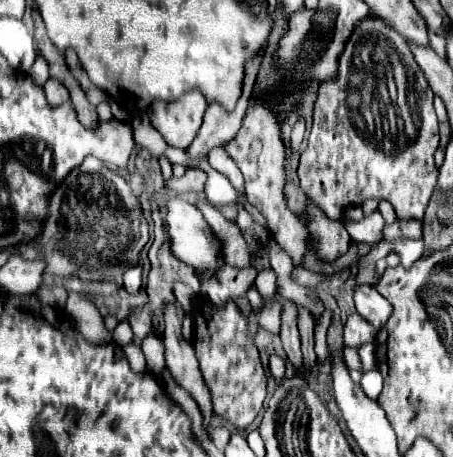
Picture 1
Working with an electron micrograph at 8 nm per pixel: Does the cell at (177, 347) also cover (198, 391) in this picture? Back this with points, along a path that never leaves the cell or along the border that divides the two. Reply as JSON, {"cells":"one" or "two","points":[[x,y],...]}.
{"cells":"one","points":[[188,366]]}

